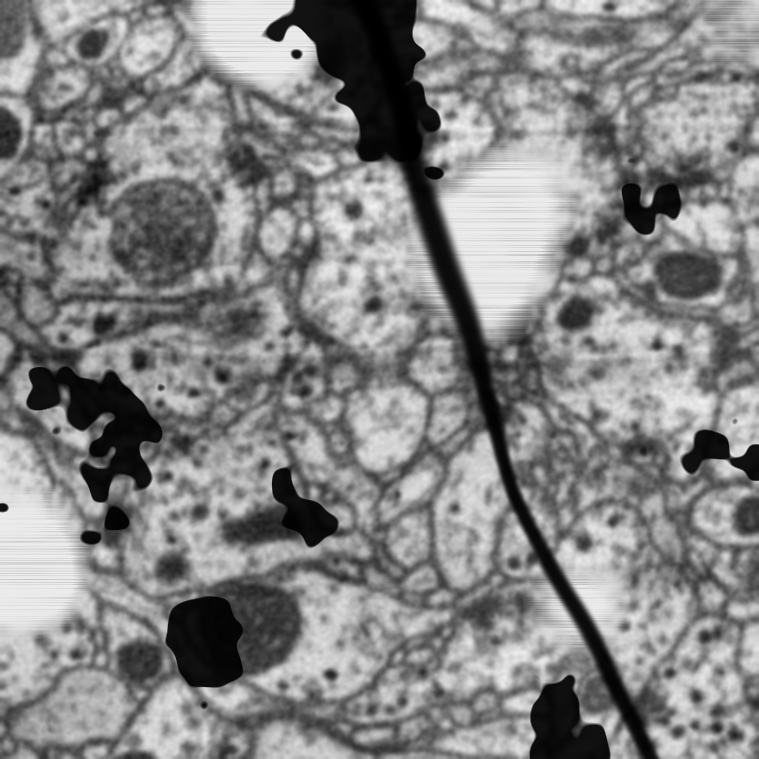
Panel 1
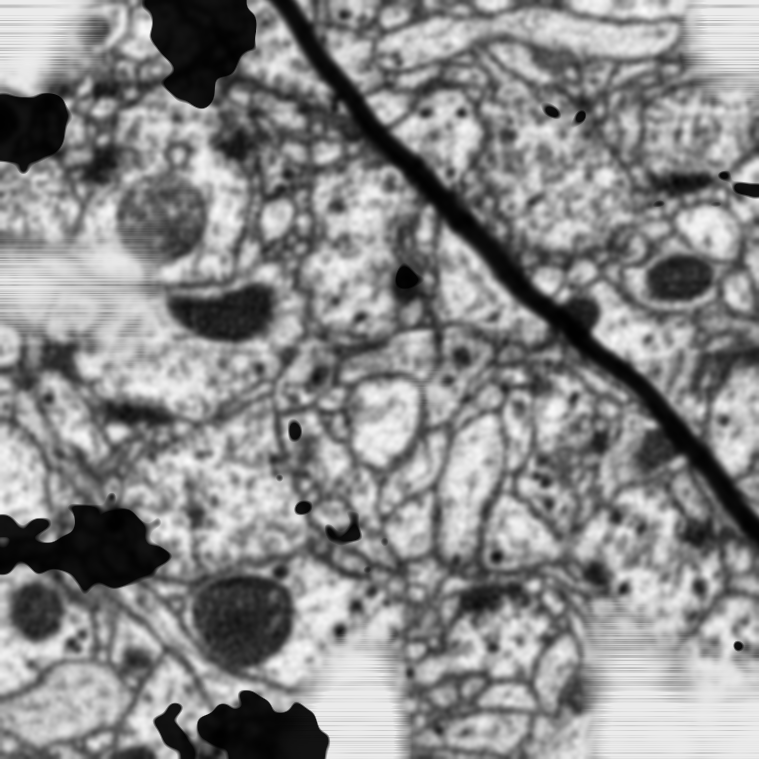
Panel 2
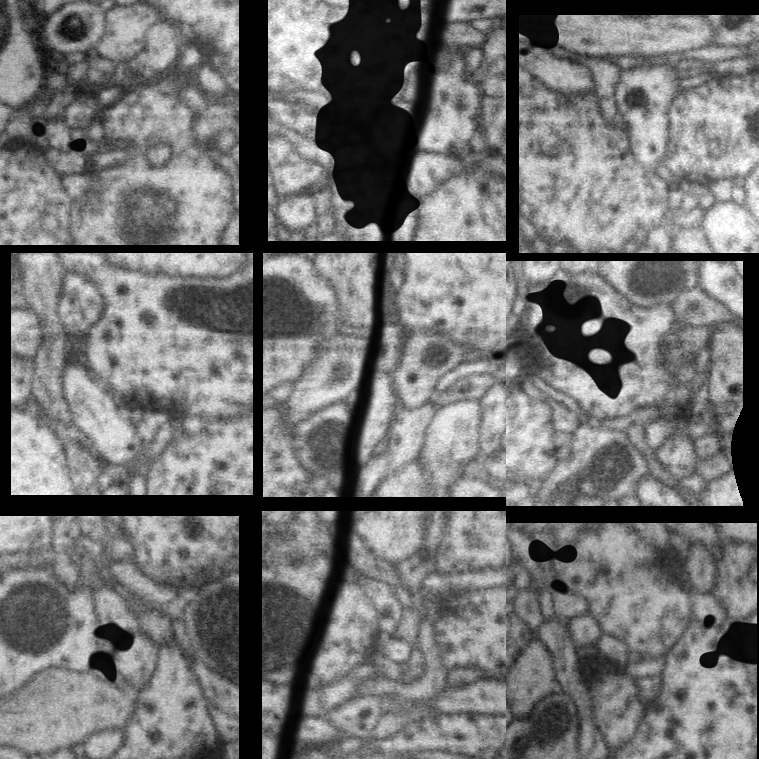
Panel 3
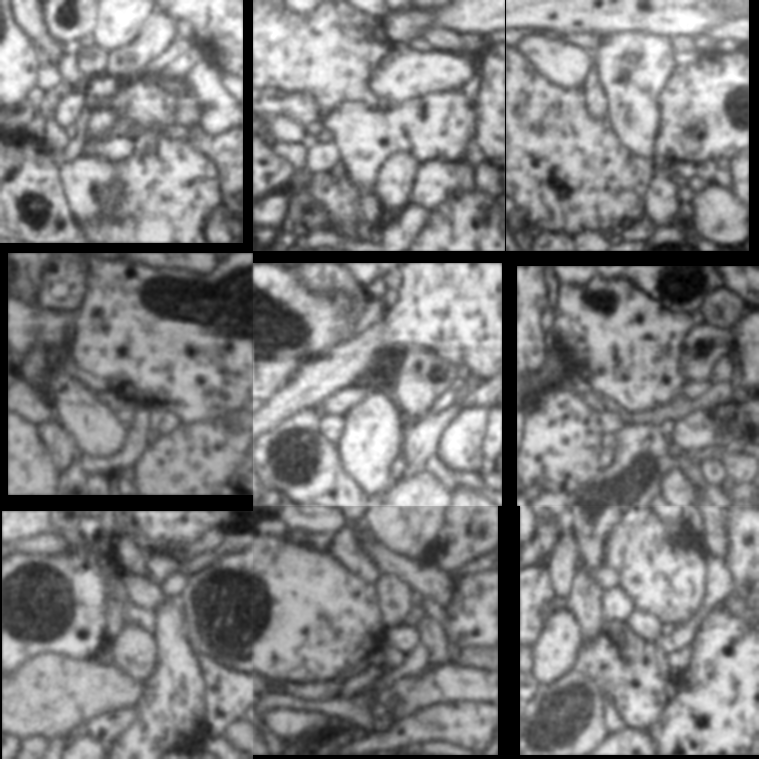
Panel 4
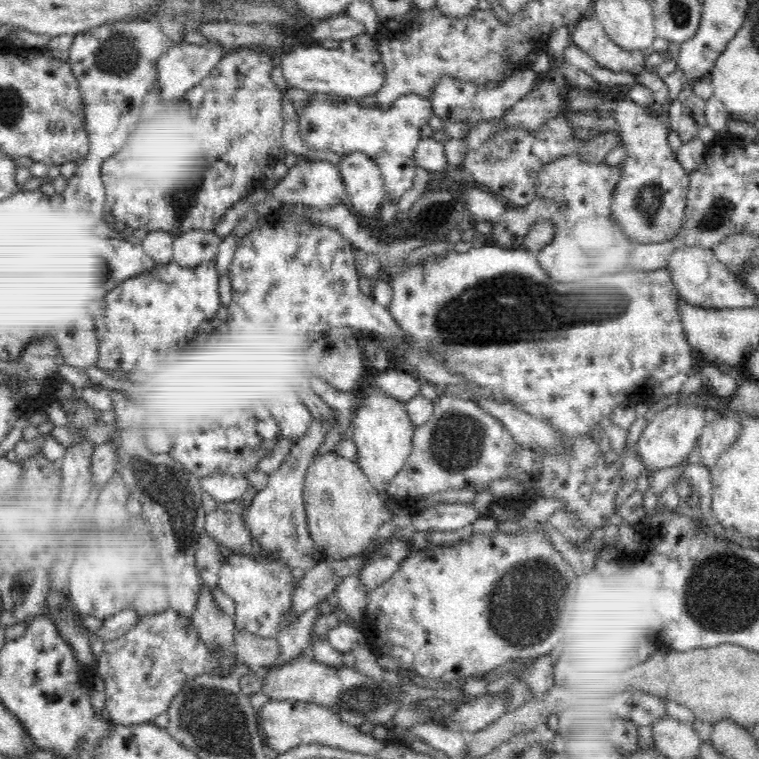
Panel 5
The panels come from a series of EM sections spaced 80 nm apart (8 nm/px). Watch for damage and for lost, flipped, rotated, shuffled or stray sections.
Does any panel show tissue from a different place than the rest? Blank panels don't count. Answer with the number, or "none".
none

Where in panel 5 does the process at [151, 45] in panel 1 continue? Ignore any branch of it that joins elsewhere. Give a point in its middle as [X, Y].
[628, 20]

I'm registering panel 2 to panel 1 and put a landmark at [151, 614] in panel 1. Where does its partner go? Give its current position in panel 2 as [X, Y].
[149, 613]

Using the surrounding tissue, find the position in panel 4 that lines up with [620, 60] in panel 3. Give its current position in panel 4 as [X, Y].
[610, 46]

